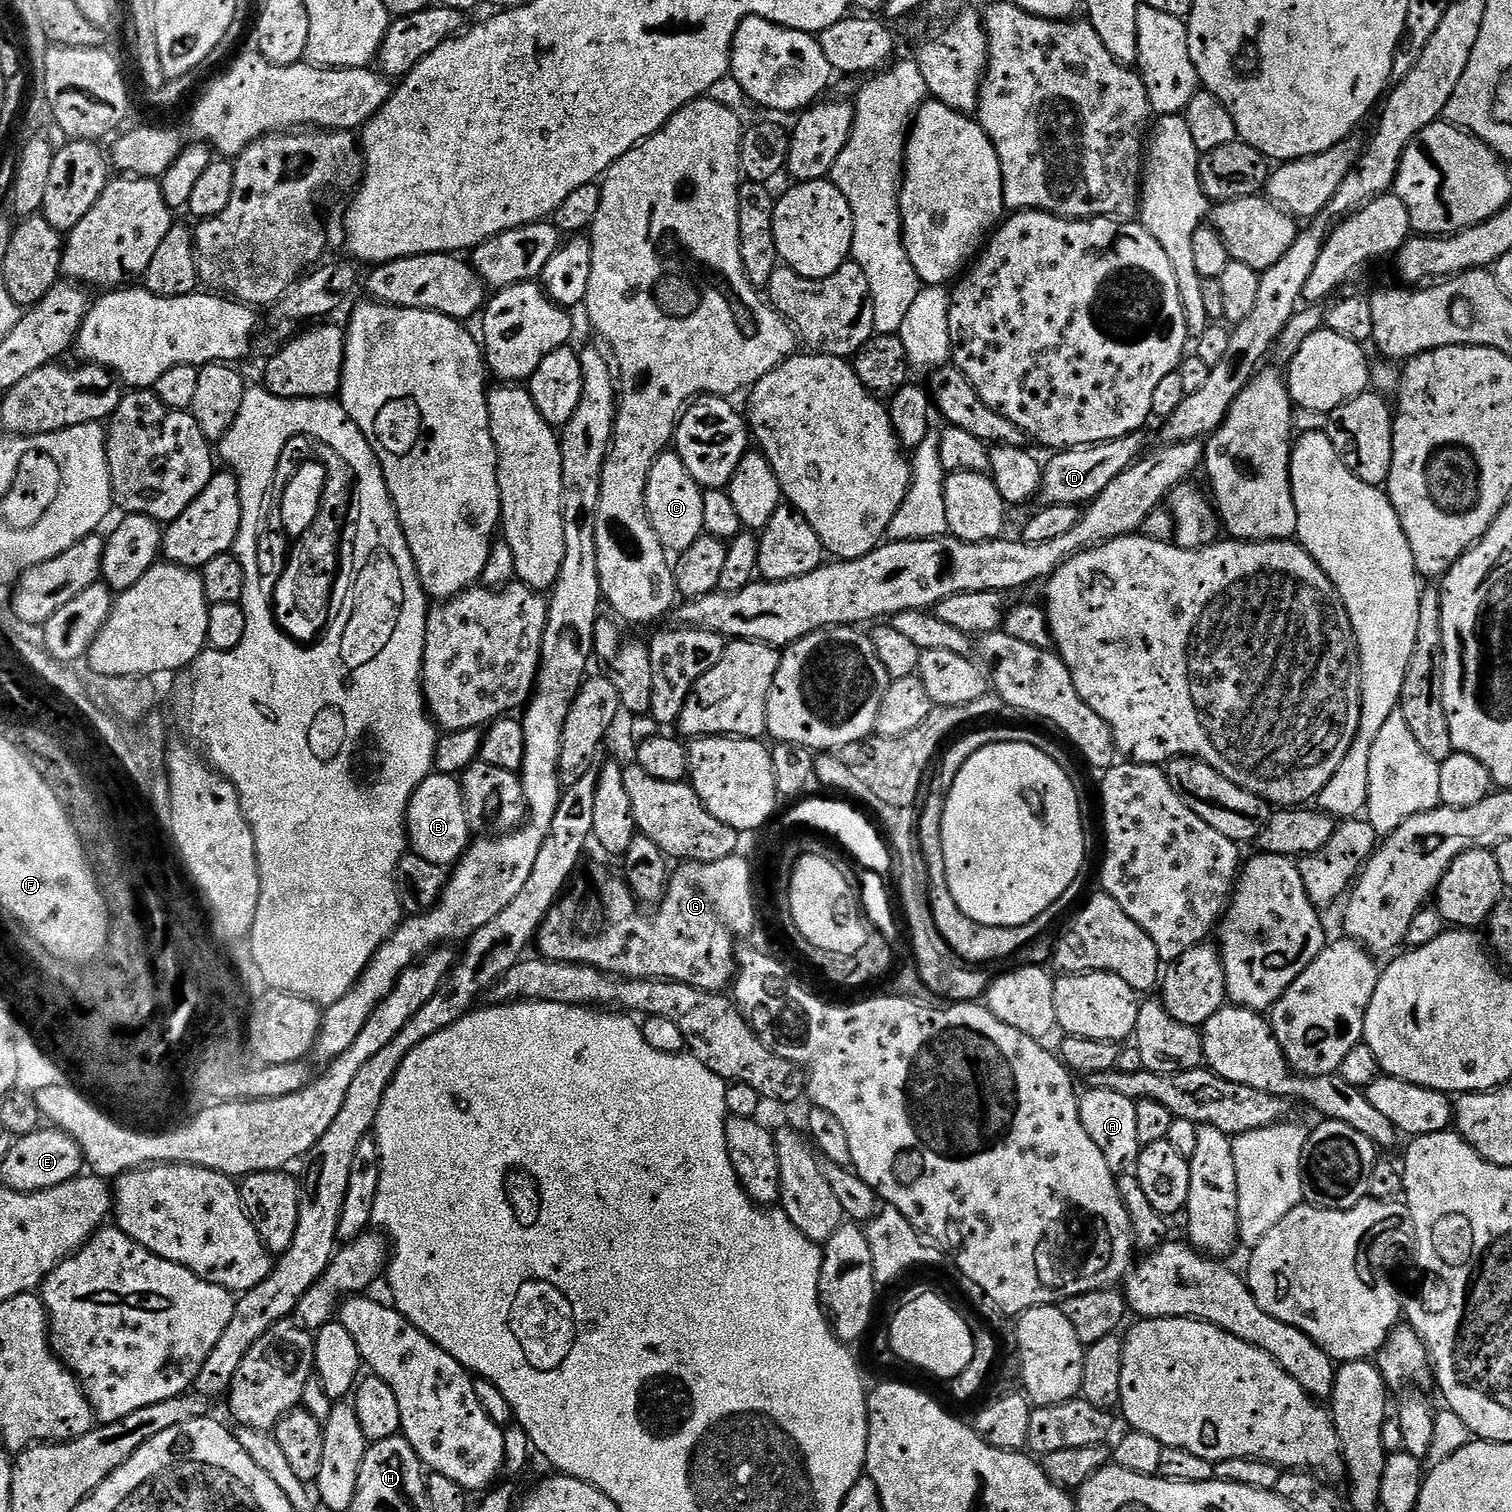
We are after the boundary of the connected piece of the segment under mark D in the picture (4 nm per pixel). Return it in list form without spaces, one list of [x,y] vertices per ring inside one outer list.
[[[1143,431],[1132,432],[1129,436],[1123,436],[1110,442],[1101,444],[1087,444],[1081,448],[1069,448],[1055,453],[1056,456],[1049,464],[1045,463],[1040,478],[1040,491],[1038,500],[1041,505],[1049,504],[1074,504],[1087,506],[1092,503],[1118,474],[1122,474],[1135,464],[1141,456],[1145,455]]]

